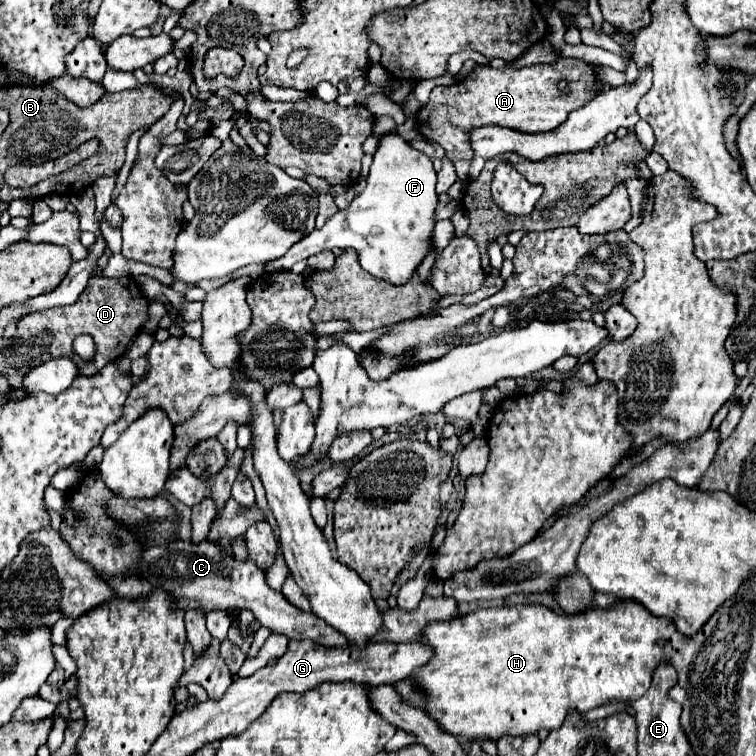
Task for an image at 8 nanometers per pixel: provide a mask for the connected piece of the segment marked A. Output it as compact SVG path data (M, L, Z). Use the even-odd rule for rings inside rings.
M557 59L553 63L537 63L523 69L493 69L477 65L473 77L463 85L435 87L431 91L427 105L417 113L417 129L423 137L443 145L453 163L459 159L471 161L473 151L465 141L465 129L475 129L477 125L499 125L521 133L545 133L561 125L573 109L579 109L585 101L593 99L581 97L585 85L593 85L593 67L581 59ZM561 81L569 81L577 97L565 97L565 91L559 89Z

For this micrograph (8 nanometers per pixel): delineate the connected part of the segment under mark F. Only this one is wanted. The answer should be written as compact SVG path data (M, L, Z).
M397 133L381 137L365 189L353 197L349 207L339 209L335 215L331 215L323 229L315 229L309 233L309 237L305 237L305 241L293 245L287 255L269 261L263 273L289 271L293 263L305 261L309 255L335 247L351 247L357 251L357 259L367 273L391 285L405 285L423 263L427 253L433 249L433 229L437 223L435 181L437 177L433 163L427 155L409 147L409 143L403 141Z

